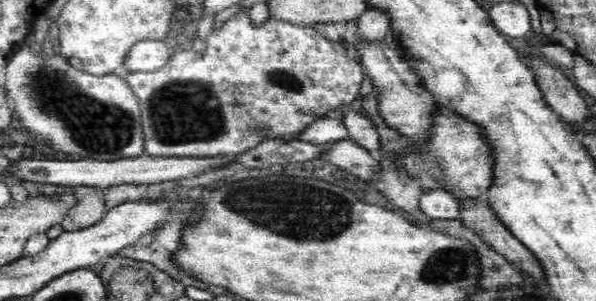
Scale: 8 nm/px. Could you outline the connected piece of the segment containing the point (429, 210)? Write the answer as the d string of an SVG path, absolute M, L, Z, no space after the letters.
M445 189L423 193L418 206L425 219L458 220L458 201L454 200L454 193Z

